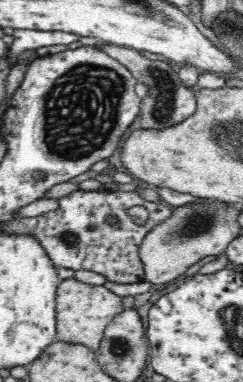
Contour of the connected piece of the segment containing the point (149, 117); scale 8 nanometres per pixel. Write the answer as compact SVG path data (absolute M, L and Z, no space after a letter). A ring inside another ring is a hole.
M109 42L97 46L105 54L115 59L129 70L138 83L149 88L148 95L142 99L143 106L140 109L139 123L141 129L162 130L172 125L181 123L192 116L196 110L195 90L186 89L180 82L179 74L171 70L171 66L163 61L151 61L141 52L111 44Z

